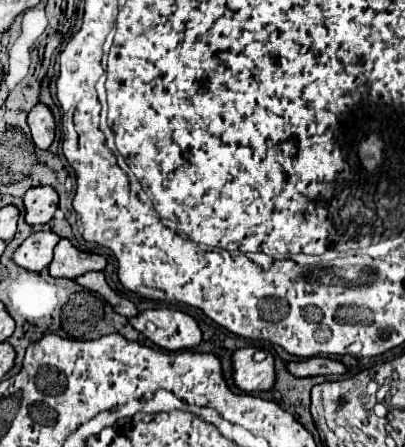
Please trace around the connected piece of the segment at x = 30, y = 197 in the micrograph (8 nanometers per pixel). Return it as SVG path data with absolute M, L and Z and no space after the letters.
M34 186L22 196L22 200L24 200L24 208L26 208L24 220L30 226L50 222L58 208L58 194L50 186Z

